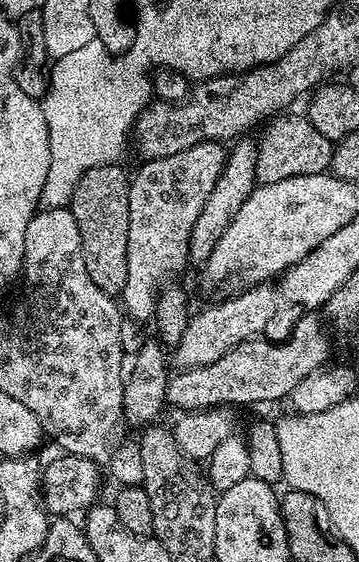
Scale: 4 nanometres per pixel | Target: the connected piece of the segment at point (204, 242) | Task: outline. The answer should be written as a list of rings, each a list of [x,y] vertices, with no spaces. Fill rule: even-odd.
[[[238,138],[233,141],[234,149],[232,147],[229,149],[224,170],[220,174],[216,186],[212,186],[212,194],[208,194],[208,198],[204,202],[204,210],[200,210],[200,218],[196,218],[196,226],[192,226],[188,255],[191,265],[193,263],[198,264],[197,266],[205,265],[206,259],[216,248],[216,242],[220,242],[220,234],[224,234],[224,230],[228,230],[228,226],[234,215],[240,210],[240,206],[244,206],[246,199],[255,190],[254,175],[256,174],[258,146],[253,139],[246,139],[250,138]]]

